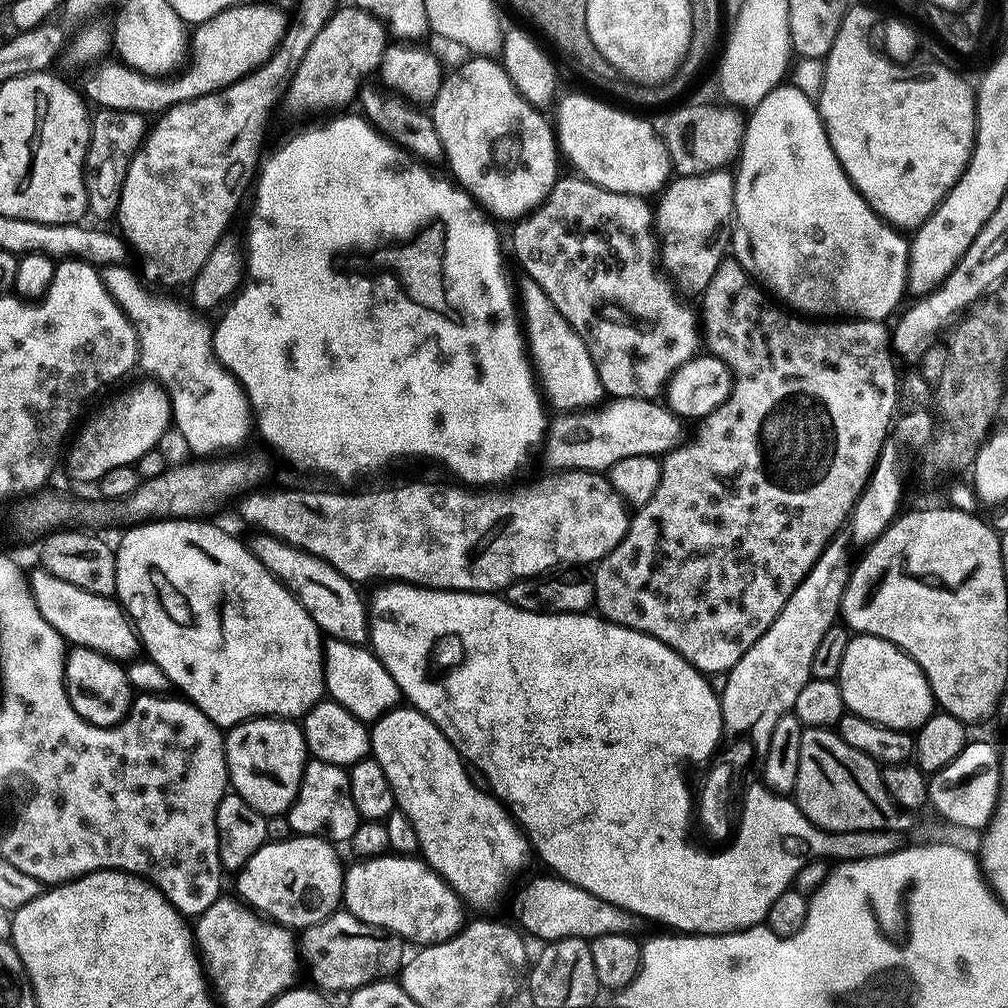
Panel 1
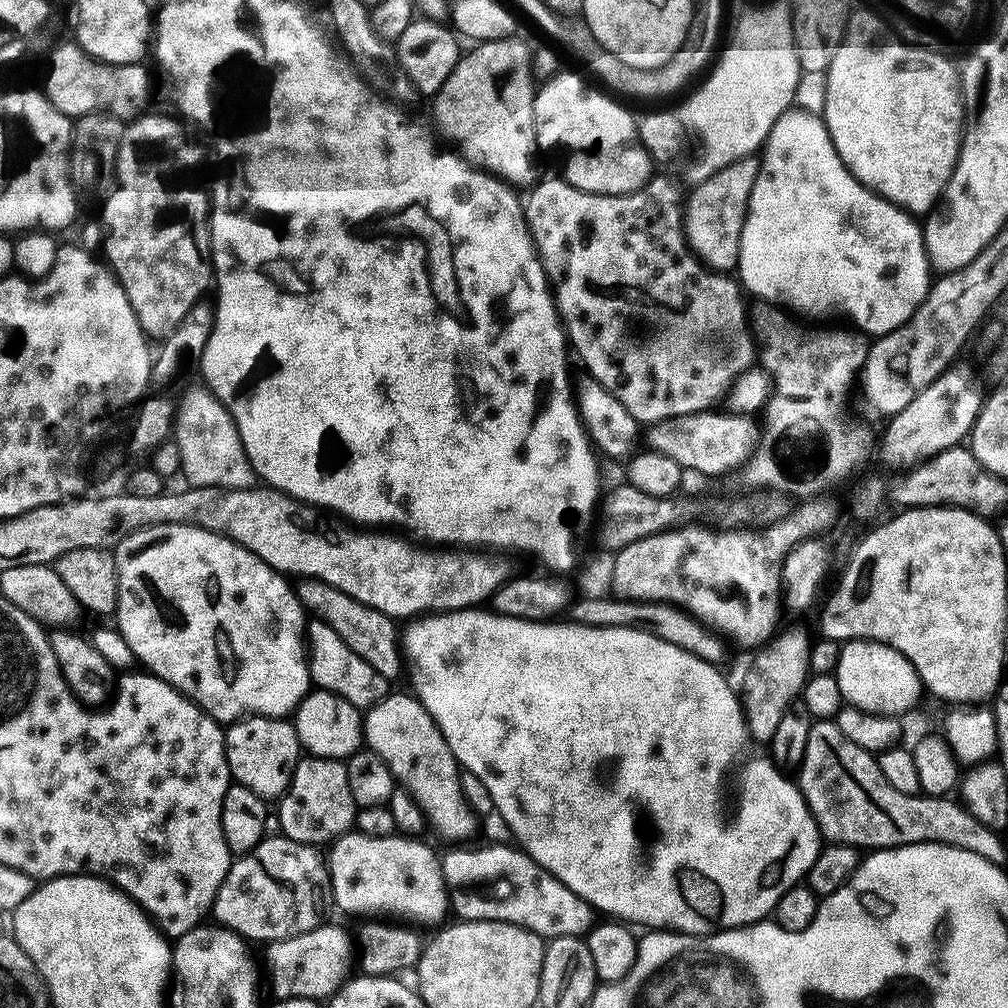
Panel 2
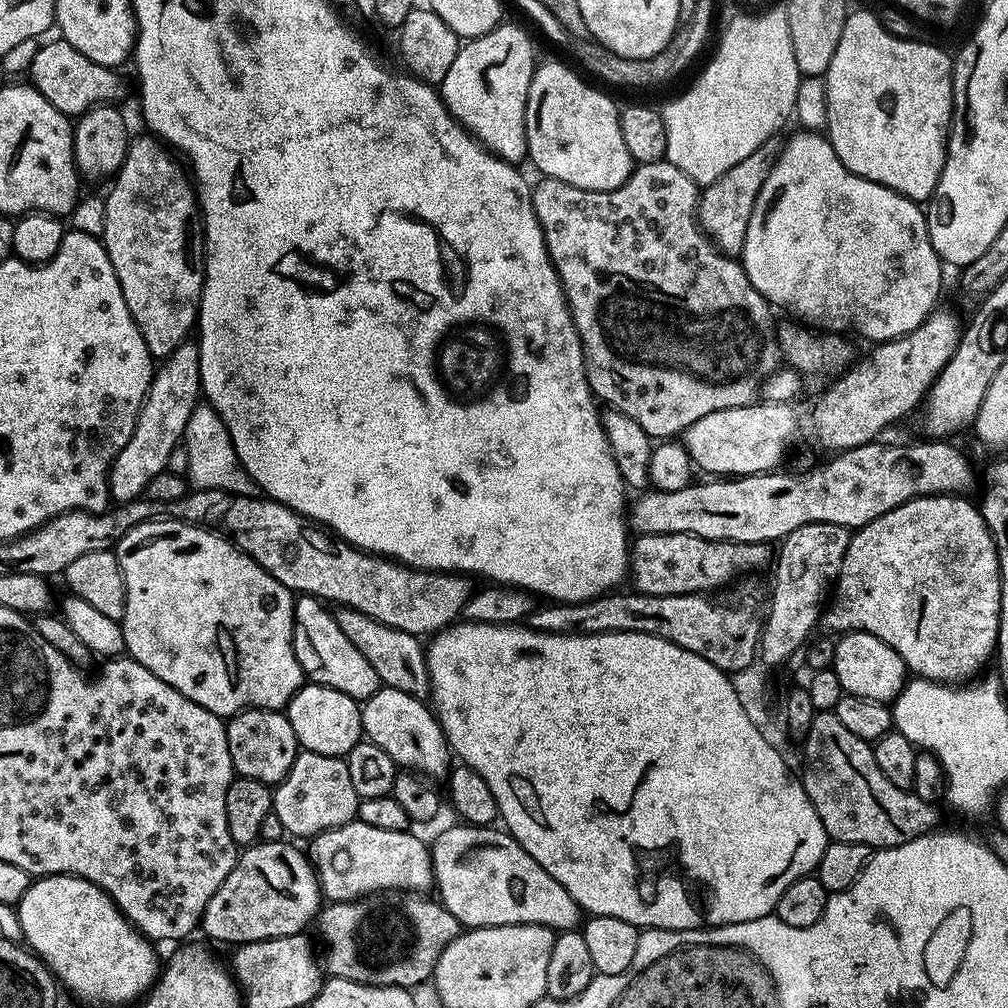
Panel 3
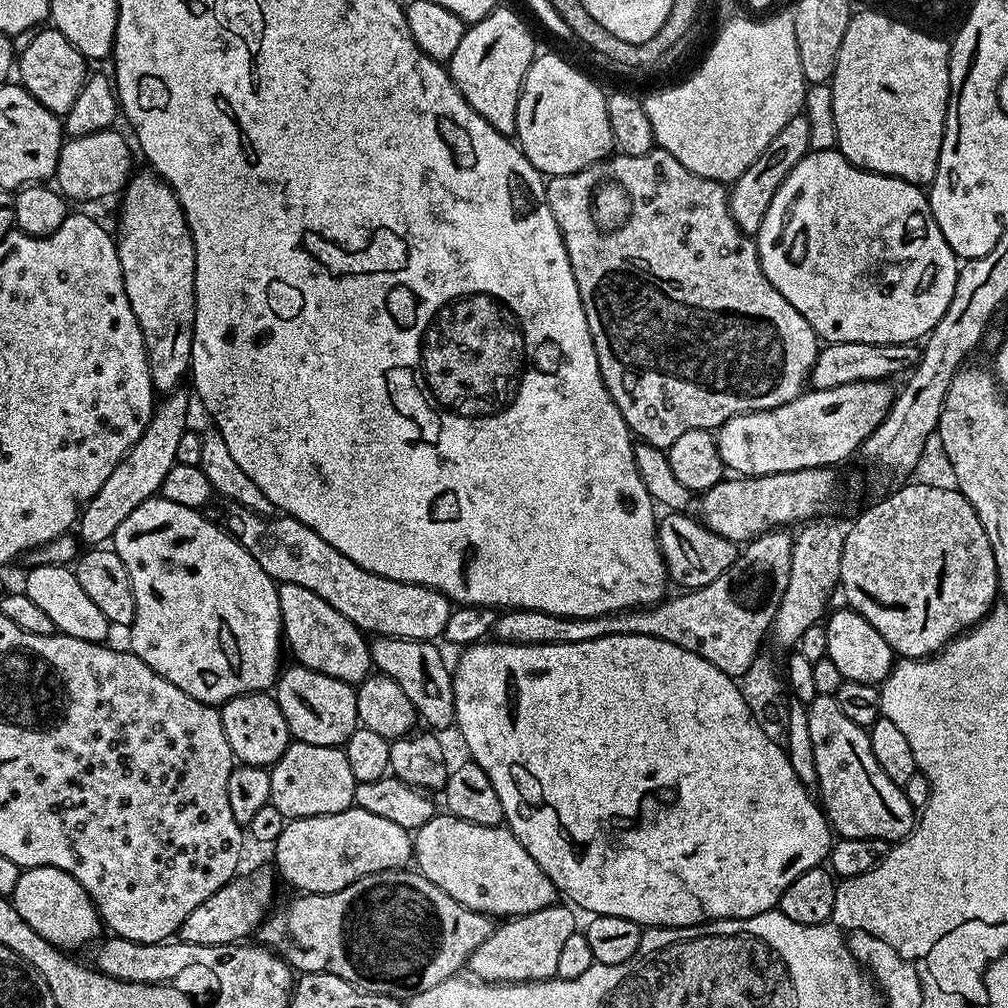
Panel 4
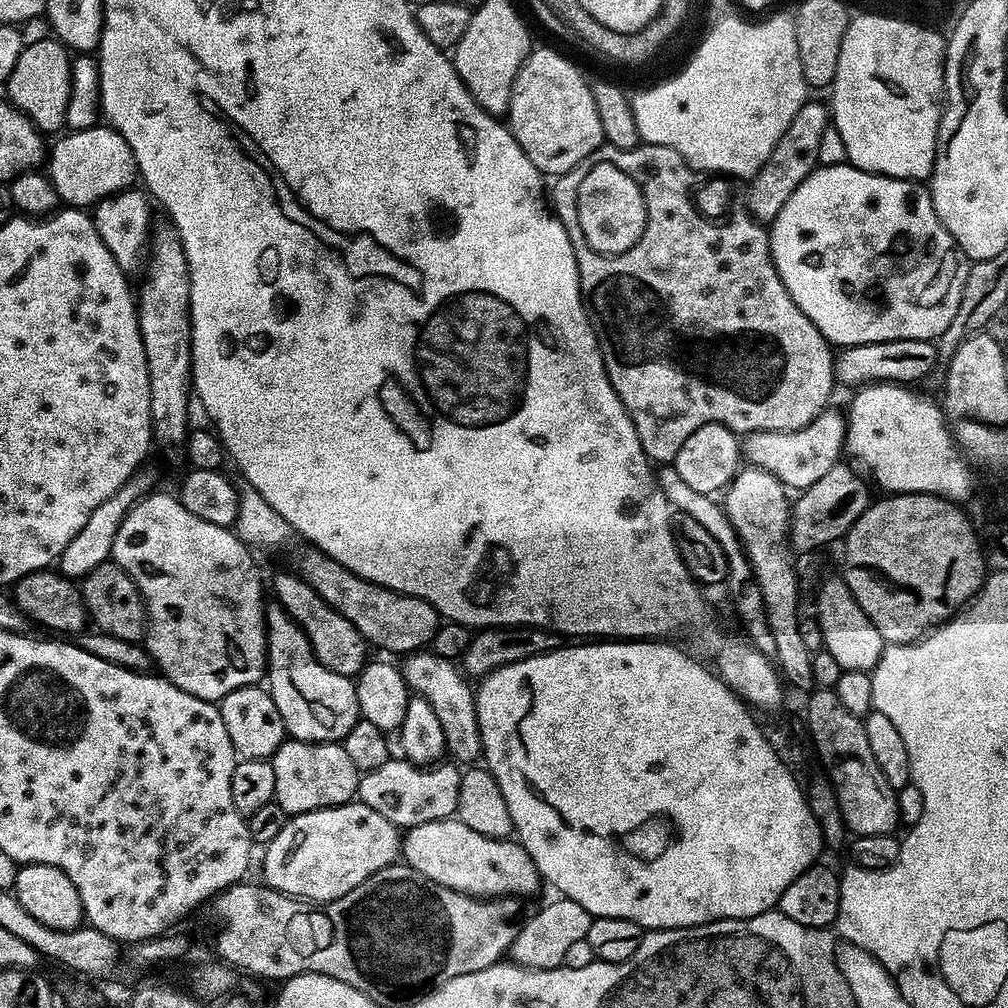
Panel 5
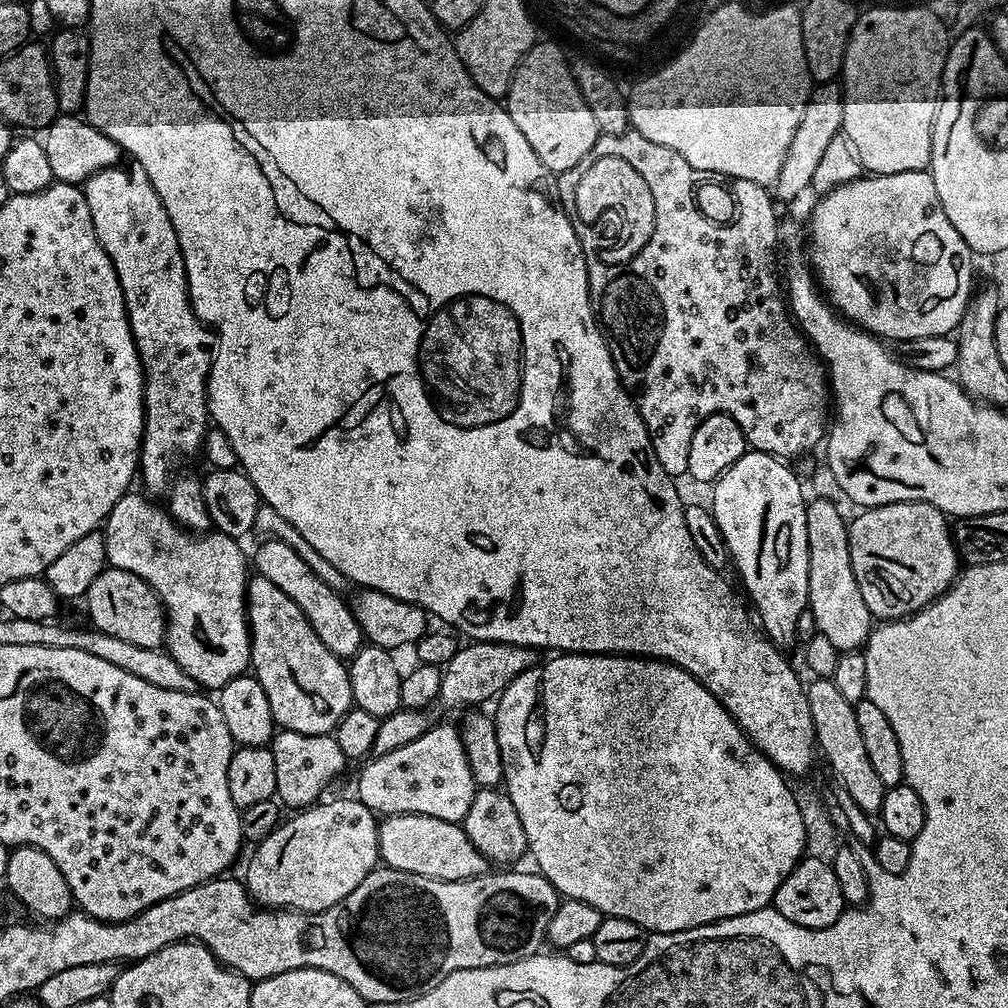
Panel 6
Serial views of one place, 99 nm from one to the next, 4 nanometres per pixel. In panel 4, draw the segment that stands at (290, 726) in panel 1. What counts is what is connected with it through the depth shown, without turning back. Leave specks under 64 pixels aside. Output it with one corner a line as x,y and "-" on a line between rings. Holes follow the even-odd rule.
250,692
247,696
235,696
219,709
222,730
226,730
226,742
230,742
233,757
240,764
253,764
268,768
278,763
288,749
290,733
282,710
271,695

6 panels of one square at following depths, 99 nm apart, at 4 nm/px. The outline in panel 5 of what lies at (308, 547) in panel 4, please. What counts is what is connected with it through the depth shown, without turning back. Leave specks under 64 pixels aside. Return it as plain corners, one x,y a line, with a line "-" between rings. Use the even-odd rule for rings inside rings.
308,550
300,560
298,575
310,586
314,586
314,590
331,608
345,616
364,635
369,645
377,644
388,652
411,654
431,645
436,629
442,623
430,602
378,586
346,570
346,566
334,562
334,558
330,558
325,552

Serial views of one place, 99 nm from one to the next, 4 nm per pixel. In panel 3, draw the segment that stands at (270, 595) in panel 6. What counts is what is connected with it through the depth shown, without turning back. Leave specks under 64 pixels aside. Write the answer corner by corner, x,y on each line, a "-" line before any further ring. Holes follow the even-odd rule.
305,682
288,701
286,715
290,726
294,726
296,743
303,751
344,758
362,739
364,727
360,709
358,701
350,698
350,694
342,694
342,690

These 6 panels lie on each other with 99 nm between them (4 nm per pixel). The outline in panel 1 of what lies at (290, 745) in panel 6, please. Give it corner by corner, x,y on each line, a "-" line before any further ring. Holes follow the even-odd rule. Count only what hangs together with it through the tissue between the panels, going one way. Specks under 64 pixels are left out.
309,759
304,765
302,782
296,801
288,809
287,820
291,831
297,836
323,836
329,842
351,841
354,830
358,830
362,817
350,798
350,782
347,771
339,764

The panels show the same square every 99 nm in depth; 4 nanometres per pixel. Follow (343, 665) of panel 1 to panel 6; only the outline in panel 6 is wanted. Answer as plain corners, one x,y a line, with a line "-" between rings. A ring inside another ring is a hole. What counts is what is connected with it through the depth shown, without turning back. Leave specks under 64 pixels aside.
265,539
263,543
264,545
256,552
255,571
270,578
270,582
274,582
274,586
278,586
282,594
287,594
298,605
298,610
306,614
310,626
314,626
314,634
322,638
322,646
326,646
326,650
341,658
355,656
365,643
365,639
364,631
358,626
349,601
341,593
326,586
326,583
314,574
314,570
306,566
306,561
301,555
290,546
286,546
286,542

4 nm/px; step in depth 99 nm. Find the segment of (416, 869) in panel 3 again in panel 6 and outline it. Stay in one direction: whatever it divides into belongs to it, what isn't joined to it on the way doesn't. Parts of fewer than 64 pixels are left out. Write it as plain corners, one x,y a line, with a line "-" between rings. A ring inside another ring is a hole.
361,800
317,802
297,811
293,820
285,819
265,840
255,845
256,853
248,864
246,887
257,905
277,910
321,912
346,898
377,867
380,860
380,825
377,813
371,812

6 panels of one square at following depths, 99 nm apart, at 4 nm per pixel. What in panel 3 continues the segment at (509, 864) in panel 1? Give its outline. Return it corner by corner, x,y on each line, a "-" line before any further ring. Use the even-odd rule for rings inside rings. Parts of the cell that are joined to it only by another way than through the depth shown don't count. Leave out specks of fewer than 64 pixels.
382,686
369,700
363,701
360,709
363,735
382,746
401,769
419,772
429,778
444,778
450,771
448,740
440,729
435,711
424,703
421,697

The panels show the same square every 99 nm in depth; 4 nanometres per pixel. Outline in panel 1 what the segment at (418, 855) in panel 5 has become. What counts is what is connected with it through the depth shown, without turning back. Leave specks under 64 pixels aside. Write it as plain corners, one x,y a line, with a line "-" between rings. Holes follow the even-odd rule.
555,874
544,875
548,876
536,876
533,880
526,881
516,896
517,921
515,920
515,923
529,937
531,937
530,935
537,936
540,942
565,940
566,938
578,938
591,942
602,934
631,933
633,931
634,917
631,912
614,906
578,886
574,886
569,880
560,879

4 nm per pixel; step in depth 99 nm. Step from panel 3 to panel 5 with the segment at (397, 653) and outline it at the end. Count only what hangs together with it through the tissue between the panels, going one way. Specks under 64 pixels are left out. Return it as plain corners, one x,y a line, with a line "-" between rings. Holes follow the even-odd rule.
417,650
405,655
403,660
404,681
408,683
409,689
415,695
426,698
426,702
430,702
430,707
434,709
434,714
438,717
438,723
442,725
447,755
464,766
479,761
482,753
474,688
471,683
467,684
469,681
462,675
461,669
453,661
442,658
431,650

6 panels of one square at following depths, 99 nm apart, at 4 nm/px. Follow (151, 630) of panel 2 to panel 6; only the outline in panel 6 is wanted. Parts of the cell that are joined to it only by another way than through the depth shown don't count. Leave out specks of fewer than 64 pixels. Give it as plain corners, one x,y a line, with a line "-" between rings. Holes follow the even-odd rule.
127,492
114,506
114,510
110,510
102,525
108,564
138,574
138,578
142,578
160,595
164,614
168,617
167,652
201,689
219,690
226,682
245,675
252,663
252,638
248,631
246,607
249,561
248,564
244,561
244,552
233,537
215,530
189,532
181,528
161,505
160,508
156,505
159,503
137,492

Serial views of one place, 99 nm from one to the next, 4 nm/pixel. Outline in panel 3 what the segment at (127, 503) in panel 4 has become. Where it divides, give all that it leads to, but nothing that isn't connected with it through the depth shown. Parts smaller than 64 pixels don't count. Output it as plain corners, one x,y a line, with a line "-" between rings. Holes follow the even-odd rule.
186,340
165,357
161,364
149,381
148,392
139,410
130,442
110,465
108,490
113,501
137,499
147,489
152,476
167,469
169,454
183,439
186,422
199,403
202,394
199,345
195,341

